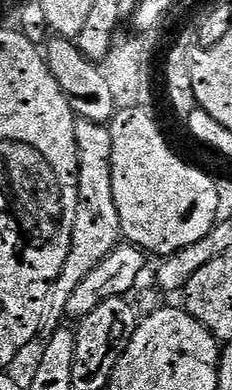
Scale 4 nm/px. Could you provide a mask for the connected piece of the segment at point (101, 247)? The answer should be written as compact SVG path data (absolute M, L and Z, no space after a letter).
M84 118L75 120L75 139L77 140L77 156L79 157L79 199L77 200L77 216L73 220L73 236L69 256L57 276L57 280L51 286L51 293L55 295L47 297L46 313L59 310L63 315L67 313L69 296L105 256L121 241L119 229L119 213L117 212L117 200L113 200L113 172L111 161L113 160L113 136L110 125Z

